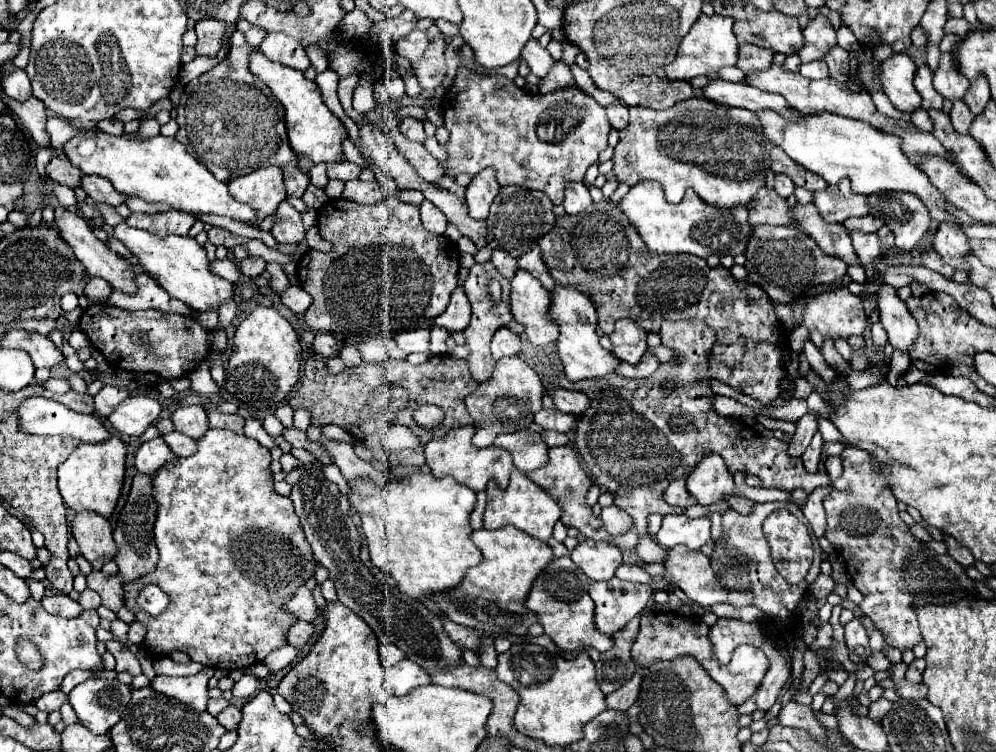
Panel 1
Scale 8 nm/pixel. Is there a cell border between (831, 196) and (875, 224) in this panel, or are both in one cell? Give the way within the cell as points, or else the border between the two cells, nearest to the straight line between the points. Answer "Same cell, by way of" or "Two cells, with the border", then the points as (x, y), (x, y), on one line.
Two cells, with the border (842, 224), (849, 218), (863, 217), (871, 214)

